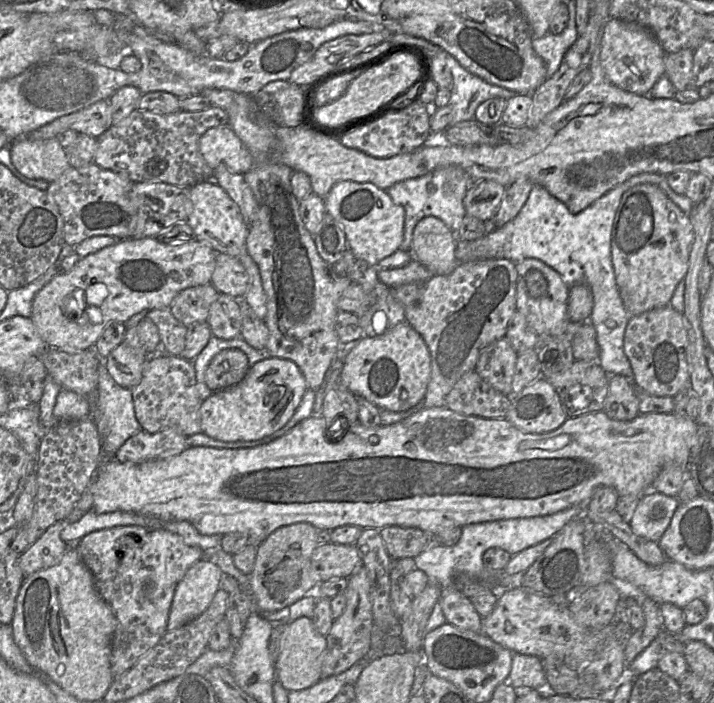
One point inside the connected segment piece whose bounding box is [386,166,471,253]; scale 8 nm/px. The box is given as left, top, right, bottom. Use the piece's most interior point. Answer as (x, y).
(440, 193)

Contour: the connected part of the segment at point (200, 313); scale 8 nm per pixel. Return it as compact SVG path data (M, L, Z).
M212 284L190 287L173 299L169 309L178 321L188 328L195 323L207 322L210 306L219 295Z

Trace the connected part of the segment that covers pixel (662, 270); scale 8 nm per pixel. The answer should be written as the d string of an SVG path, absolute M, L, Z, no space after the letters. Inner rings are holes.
M639 184L624 193L611 235L611 257L622 302L631 316L667 306L689 265L690 218L658 186Z

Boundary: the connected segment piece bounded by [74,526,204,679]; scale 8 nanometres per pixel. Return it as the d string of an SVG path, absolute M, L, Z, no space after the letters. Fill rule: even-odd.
M141 526L91 532L74 545L117 620L111 641L111 672L115 679L130 670L167 632L175 589L187 570L204 558L204 552L185 544L175 533Z

